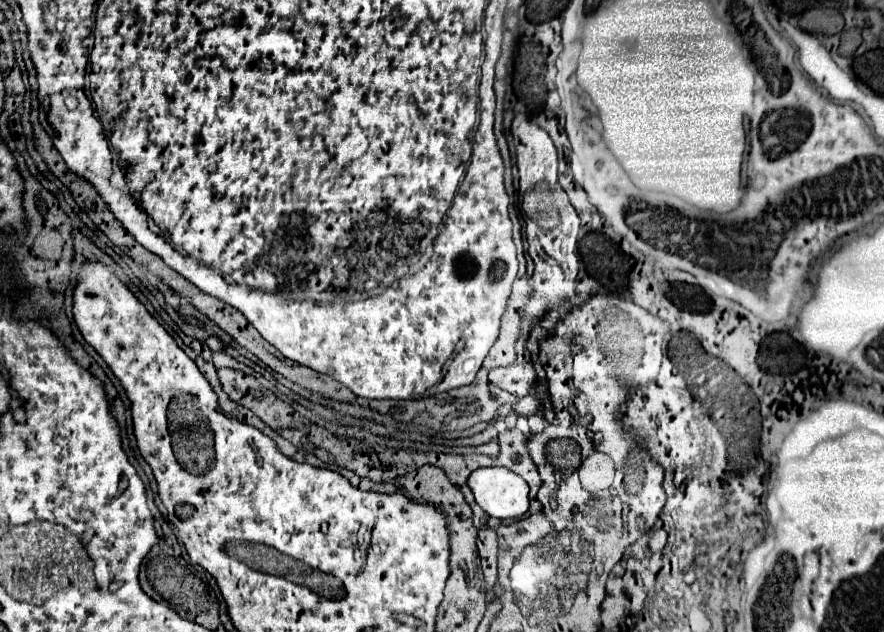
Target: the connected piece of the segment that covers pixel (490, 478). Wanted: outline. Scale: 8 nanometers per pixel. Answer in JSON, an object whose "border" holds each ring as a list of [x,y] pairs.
{"border":[[[478,468],[468,476],[480,508],[494,518],[520,518],[528,506],[528,484],[508,468]]]}

